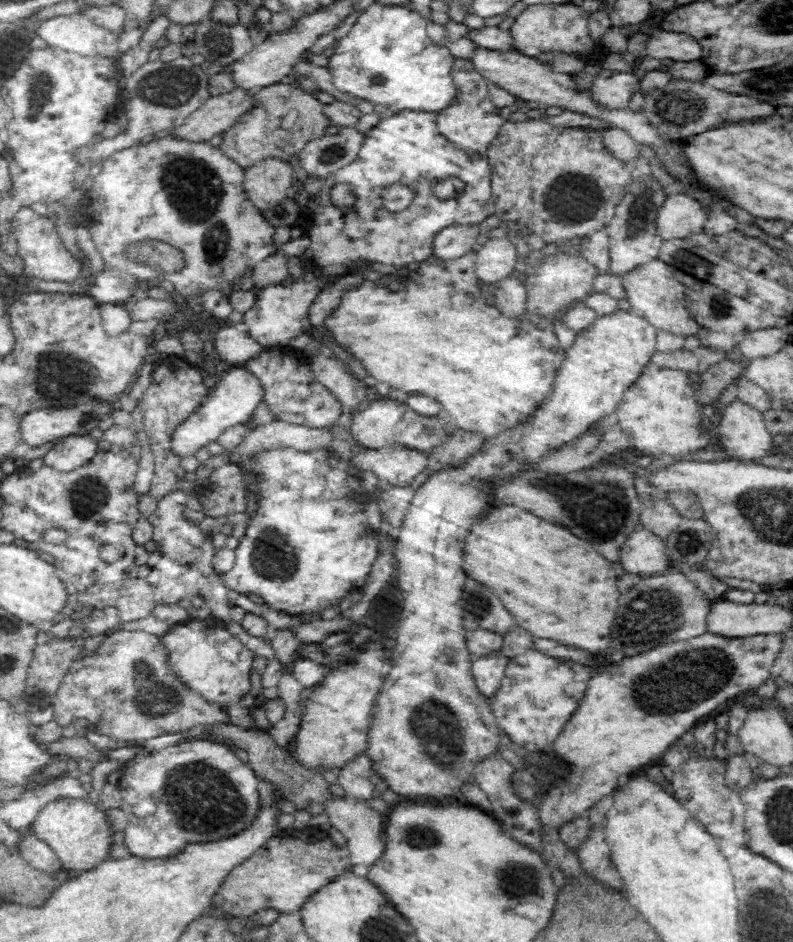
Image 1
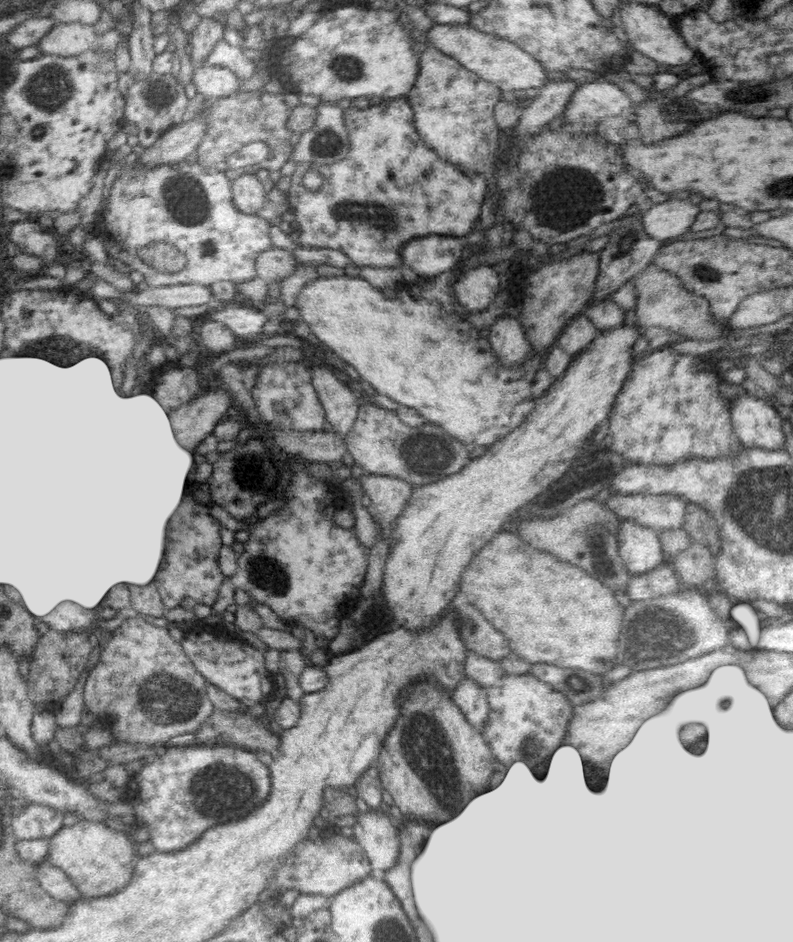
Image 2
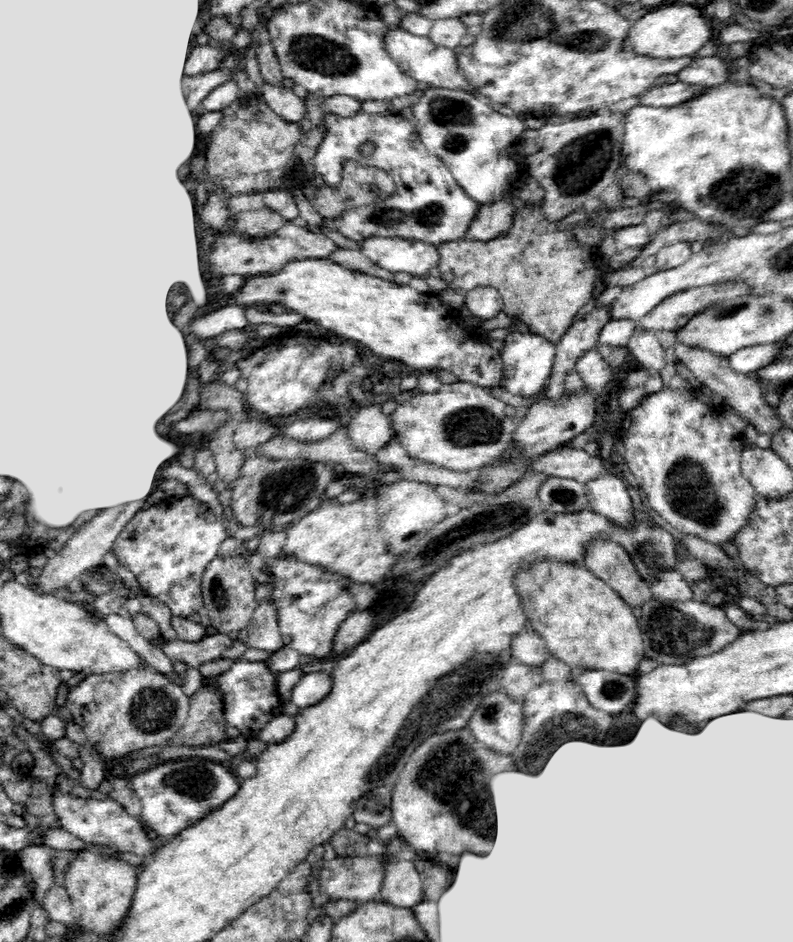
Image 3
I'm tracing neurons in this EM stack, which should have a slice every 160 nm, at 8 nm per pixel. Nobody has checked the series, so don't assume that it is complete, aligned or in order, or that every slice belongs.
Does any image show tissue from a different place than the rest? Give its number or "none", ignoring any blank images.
none

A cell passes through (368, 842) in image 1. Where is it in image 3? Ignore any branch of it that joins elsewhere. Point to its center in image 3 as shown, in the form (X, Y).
(401, 885)

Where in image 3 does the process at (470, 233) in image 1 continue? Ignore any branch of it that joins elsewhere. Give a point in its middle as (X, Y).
(408, 257)

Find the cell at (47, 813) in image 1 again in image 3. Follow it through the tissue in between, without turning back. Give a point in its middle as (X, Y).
(102, 888)

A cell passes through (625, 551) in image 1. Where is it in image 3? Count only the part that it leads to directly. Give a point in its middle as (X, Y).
(612, 497)

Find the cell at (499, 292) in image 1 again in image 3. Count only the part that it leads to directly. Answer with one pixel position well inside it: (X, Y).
(528, 360)

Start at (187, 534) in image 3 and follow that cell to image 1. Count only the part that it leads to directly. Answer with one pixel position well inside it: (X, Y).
(186, 570)

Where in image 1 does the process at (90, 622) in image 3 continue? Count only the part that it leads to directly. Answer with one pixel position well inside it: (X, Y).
(20, 582)

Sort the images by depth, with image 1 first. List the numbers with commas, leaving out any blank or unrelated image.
1, 2, 3

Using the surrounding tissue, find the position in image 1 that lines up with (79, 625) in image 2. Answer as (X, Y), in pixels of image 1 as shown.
(67, 633)

